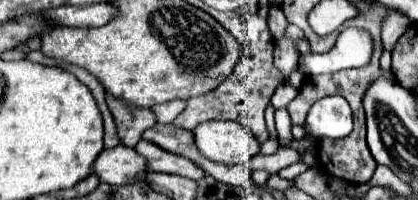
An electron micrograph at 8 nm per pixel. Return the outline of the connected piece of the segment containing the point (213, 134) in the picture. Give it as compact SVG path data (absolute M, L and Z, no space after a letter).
M216 120L216 122L204 122L194 130L196 146L198 150L220 164L246 164L252 156L260 154L260 142L256 140L254 132L236 124L236 122L226 122L226 120Z

